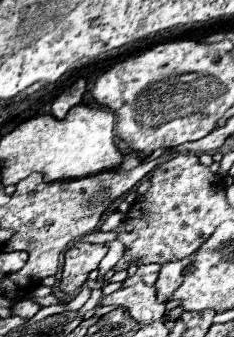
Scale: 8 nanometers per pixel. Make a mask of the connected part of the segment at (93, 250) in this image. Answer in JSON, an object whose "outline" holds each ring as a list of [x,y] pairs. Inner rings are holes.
{"outline":[[[77,242],[71,248],[67,248],[59,288],[63,292],[75,292],[77,288],[81,288],[81,284],[89,278],[89,272],[99,266],[105,254],[107,248],[101,244]]]}

